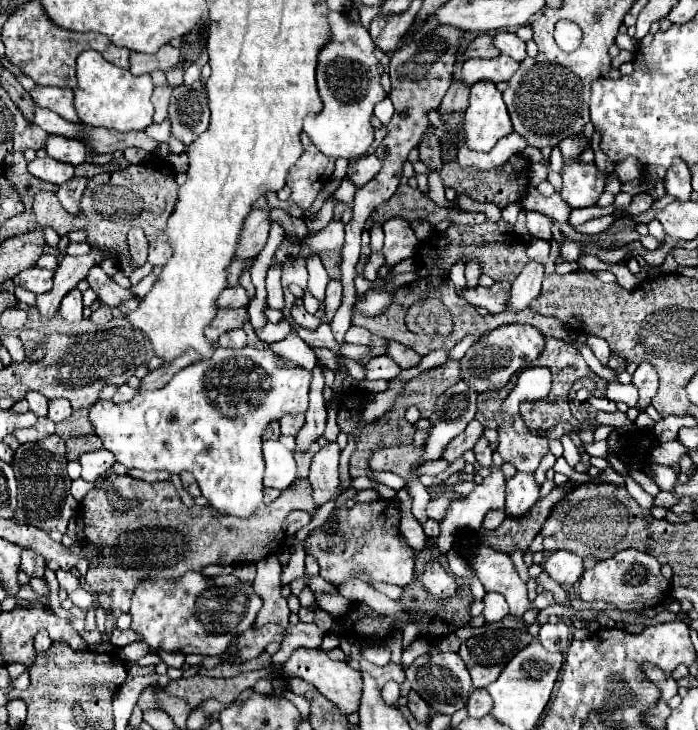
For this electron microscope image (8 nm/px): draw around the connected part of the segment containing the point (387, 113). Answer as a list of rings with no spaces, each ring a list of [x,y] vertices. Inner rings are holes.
[[[384,98],[382,102],[378,102],[376,108],[374,108],[374,116],[376,116],[382,124],[388,124],[388,122],[390,122],[392,112],[394,112],[394,108],[392,108],[392,102],[390,102],[388,98]]]

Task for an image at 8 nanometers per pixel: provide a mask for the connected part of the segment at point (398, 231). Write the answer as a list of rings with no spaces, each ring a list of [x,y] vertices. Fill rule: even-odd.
[[[404,218],[386,220],[382,230],[384,230],[384,236],[386,236],[382,254],[384,254],[384,260],[386,260],[384,264],[388,268],[394,268],[398,262],[416,256],[420,242],[416,240],[410,224]]]

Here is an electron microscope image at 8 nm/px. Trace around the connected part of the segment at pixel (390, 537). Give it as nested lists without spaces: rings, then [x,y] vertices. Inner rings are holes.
[[[378,498],[372,502],[358,502],[352,510],[342,506],[328,516],[328,520],[322,528],[316,528],[310,532],[310,536],[304,540],[304,550],[308,556],[312,554],[318,560],[320,576],[332,584],[348,582],[348,580],[356,578],[356,574],[366,574],[370,580],[396,584],[396,586],[404,588],[404,586],[416,582],[415,557],[413,549],[400,536],[400,520],[402,520],[402,510],[400,510],[398,500]]]

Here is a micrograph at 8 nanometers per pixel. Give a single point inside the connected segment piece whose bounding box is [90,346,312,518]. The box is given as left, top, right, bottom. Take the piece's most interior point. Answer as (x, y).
(208, 419)

